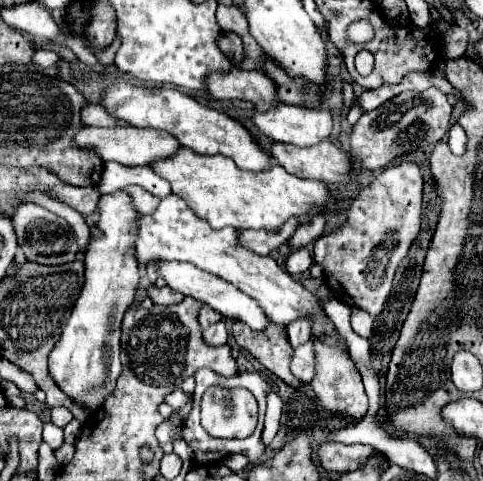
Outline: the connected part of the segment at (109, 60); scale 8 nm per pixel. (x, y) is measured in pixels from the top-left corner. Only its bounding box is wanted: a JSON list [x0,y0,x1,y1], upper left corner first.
[94,36,120,66]

